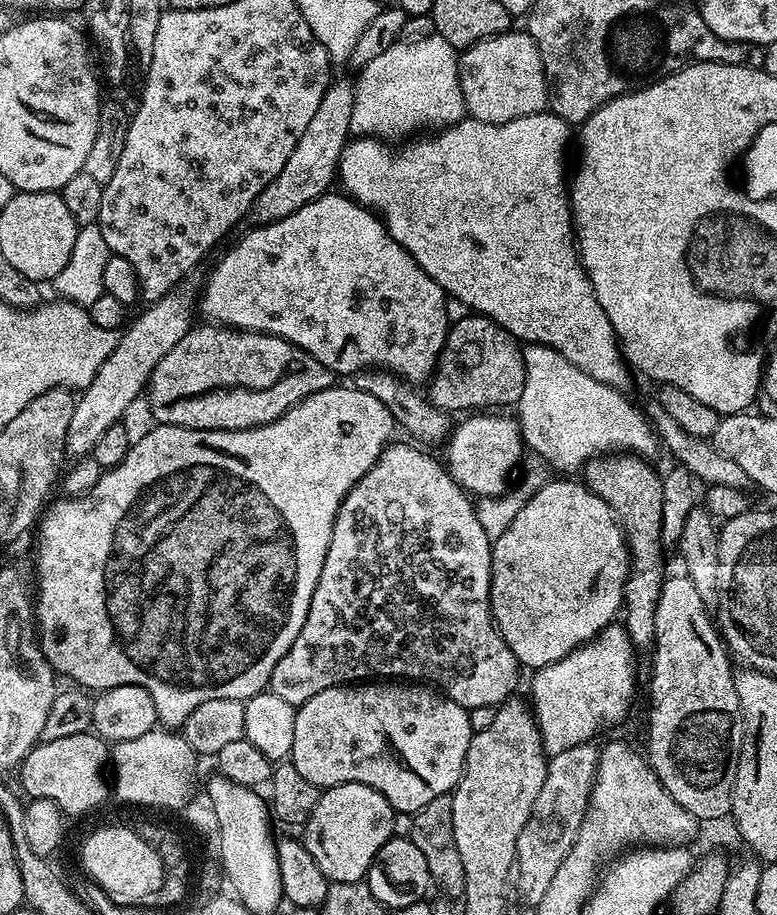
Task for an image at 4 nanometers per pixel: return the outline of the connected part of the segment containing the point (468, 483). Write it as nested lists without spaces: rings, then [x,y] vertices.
[[[468,414],[464,421],[451,429],[448,446],[448,473],[460,483],[465,492],[476,498],[502,496],[508,491],[512,471],[521,467],[526,456],[526,445],[520,426],[508,414]]]

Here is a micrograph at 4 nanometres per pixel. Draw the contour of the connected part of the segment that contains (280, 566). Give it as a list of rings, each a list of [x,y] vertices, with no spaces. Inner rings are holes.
[[[333,386],[322,390],[318,394],[310,394],[302,403],[295,404],[289,412],[282,414],[274,422],[263,424],[257,428],[247,428],[246,430],[194,430],[193,428],[183,428],[173,424],[156,424],[152,426],[152,429],[141,440],[138,440],[138,438],[133,439],[131,448],[125,454],[125,457],[112,468],[101,471],[98,482],[87,494],[79,498],[63,498],[64,500],[58,501],[57,504],[49,503],[42,519],[39,521],[38,532],[40,528],[40,541],[36,544],[36,568],[34,567],[34,627],[42,654],[48,660],[53,672],[61,677],[69,676],[73,685],[79,686],[84,690],[93,690],[92,688],[103,690],[105,688],[113,688],[119,684],[142,686],[150,694],[150,698],[154,698],[154,710],[156,711],[157,721],[168,730],[179,729],[183,725],[184,720],[190,718],[190,710],[194,710],[194,706],[202,706],[202,702],[210,702],[210,698],[240,698],[245,695],[244,688],[252,688],[248,690],[267,689],[272,678],[274,666],[278,666],[280,659],[288,653],[294,638],[298,638],[298,634],[306,622],[306,614],[310,610],[312,595],[316,589],[318,578],[322,574],[326,550],[332,537],[332,527],[336,521],[340,504],[344,500],[344,495],[372,469],[374,462],[378,462],[378,458],[393,439],[392,431],[396,432],[397,428],[396,420],[391,416],[391,411],[374,394],[364,393],[353,386],[347,386],[347,388]],[[268,504],[284,519],[284,524],[288,527],[289,534],[292,535],[292,541],[276,540],[276,516],[274,513],[268,512]]]

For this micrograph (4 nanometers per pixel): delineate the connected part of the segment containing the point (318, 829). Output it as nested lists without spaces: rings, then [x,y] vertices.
[[[350,782],[323,789],[318,806],[314,806],[312,819],[306,825],[307,831],[312,831],[312,856],[320,862],[322,874],[337,884],[361,883],[367,877],[378,850],[394,836],[392,827],[396,812],[378,790],[365,784]]]

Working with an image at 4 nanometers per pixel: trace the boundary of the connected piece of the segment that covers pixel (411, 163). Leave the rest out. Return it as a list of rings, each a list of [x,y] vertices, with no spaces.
[[[545,110],[543,112],[535,112],[530,114],[526,118],[514,118],[510,122],[505,124],[491,124],[490,122],[482,122],[481,120],[474,120],[471,118],[465,118],[459,120],[456,124],[449,124],[447,128],[437,131],[435,134],[428,134],[425,140],[413,139],[413,144],[405,143],[404,149],[401,152],[395,152],[391,143],[385,142],[379,138],[352,138],[349,139],[348,145],[344,147],[344,152],[340,155],[340,166],[338,169],[339,183],[344,183],[343,191],[347,193],[351,199],[361,203],[365,208],[369,210],[375,210],[382,217],[385,224],[388,225],[388,232],[394,238],[394,242],[398,242],[398,246],[402,246],[410,254],[410,258],[414,258],[414,262],[418,262],[418,266],[422,266],[422,270],[426,270],[426,274],[430,274],[430,278],[434,278],[434,282],[438,282],[438,286],[442,286],[442,290],[449,297],[452,296],[456,300],[461,300],[465,304],[465,309],[471,310],[473,313],[489,316],[494,322],[498,322],[511,334],[521,342],[527,342],[529,344],[545,344],[548,347],[552,347],[554,350],[562,354],[562,357],[568,359],[578,368],[582,370],[583,374],[588,374],[592,378],[596,378],[598,382],[605,383],[606,386],[614,387],[619,390],[627,389],[628,384],[628,372],[630,373],[629,365],[626,363],[623,356],[620,354],[620,345],[616,342],[616,335],[614,330],[610,326],[610,318],[606,318],[606,310],[602,310],[602,305],[598,303],[598,298],[594,294],[594,286],[590,282],[590,278],[584,273],[584,266],[580,263],[580,254],[578,251],[578,245],[576,237],[574,235],[574,229],[572,227],[572,209],[570,207],[570,188],[566,183],[566,176],[564,180],[564,151],[568,148],[568,131],[570,131],[570,125],[568,121],[564,120],[561,116],[553,114],[551,111]]]

